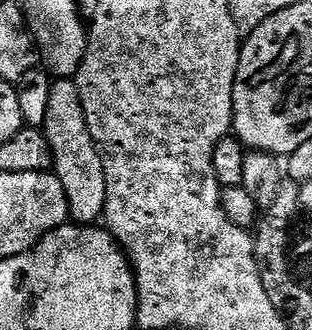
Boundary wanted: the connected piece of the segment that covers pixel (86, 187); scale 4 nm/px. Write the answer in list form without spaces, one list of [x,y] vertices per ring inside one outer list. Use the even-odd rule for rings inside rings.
[[[70,79],[54,81],[52,95],[48,98],[48,119],[44,126],[53,157],[52,171],[64,187],[70,217],[77,224],[93,226],[103,220],[106,211],[106,180],[104,163],[84,119],[84,107],[77,84]]]

